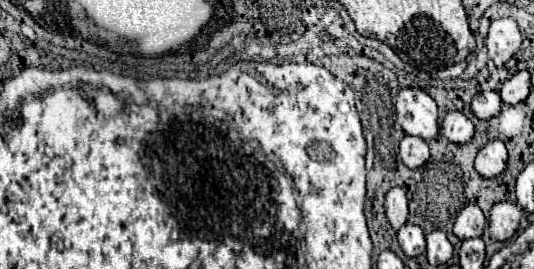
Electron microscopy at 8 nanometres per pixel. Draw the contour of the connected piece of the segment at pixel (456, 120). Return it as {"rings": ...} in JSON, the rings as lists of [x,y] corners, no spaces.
{"rings":[[[448,112],[442,122],[444,136],[454,144],[466,144],[474,138],[474,124],[462,112]]]}

